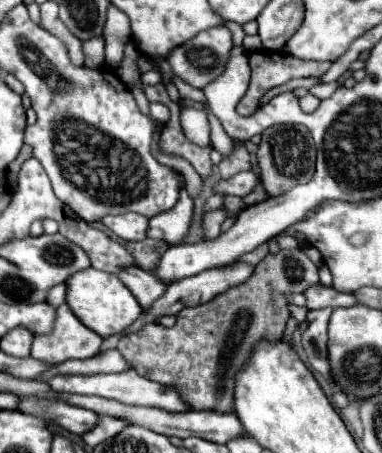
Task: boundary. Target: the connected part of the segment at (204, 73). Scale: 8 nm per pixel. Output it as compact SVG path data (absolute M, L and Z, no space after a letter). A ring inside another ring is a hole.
M226 27L206 29L198 33L186 45L172 49L166 57L172 71L188 81L192 87L202 89L206 83L216 79L232 49L232 35Z

